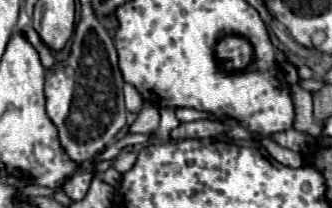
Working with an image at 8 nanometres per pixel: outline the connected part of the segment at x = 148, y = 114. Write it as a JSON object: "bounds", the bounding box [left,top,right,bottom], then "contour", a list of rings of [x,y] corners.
{"bounds":[130,107,160,133],"contour":[[[156,107],[140,109],[136,121],[130,125],[130,133],[152,133],[158,129],[158,123],[160,123],[160,115]]]}

